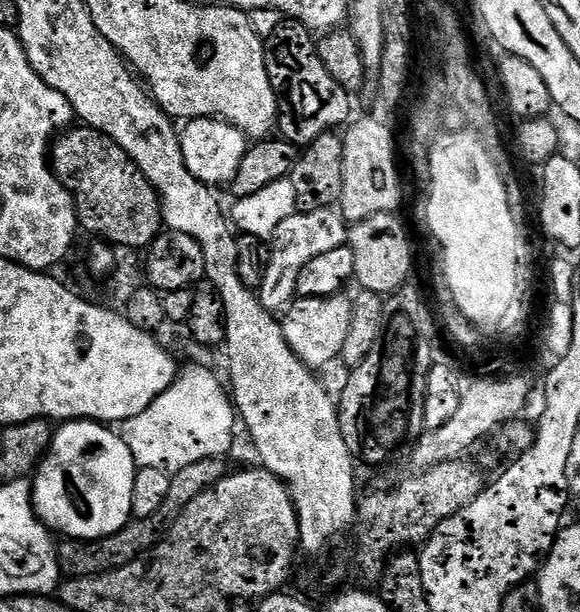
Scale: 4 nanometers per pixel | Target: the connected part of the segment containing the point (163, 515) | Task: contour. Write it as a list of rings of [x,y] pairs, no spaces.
[[[208,457],[199,459],[199,463],[191,463],[191,467],[183,467],[178,473],[171,476],[171,491],[167,491],[167,499],[163,499],[163,507],[155,511],[147,519],[133,517],[115,535],[100,537],[94,541],[78,541],[65,539],[56,546],[57,566],[61,568],[66,578],[94,577],[100,573],[110,573],[119,567],[127,567],[131,562],[138,560],[150,549],[155,548],[165,538],[175,519],[185,508],[191,499],[195,499],[205,489],[210,489],[215,483],[219,483],[227,475],[226,462],[220,457]]]

